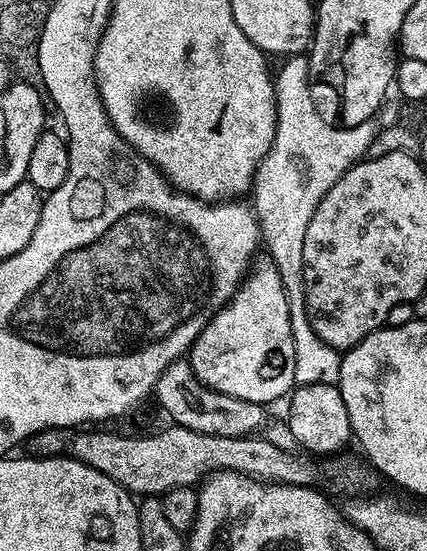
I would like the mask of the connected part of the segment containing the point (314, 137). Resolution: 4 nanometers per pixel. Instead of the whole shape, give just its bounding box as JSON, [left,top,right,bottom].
[250,55,378,385]

